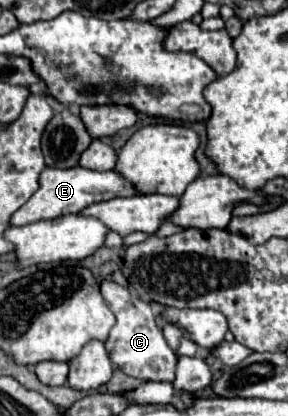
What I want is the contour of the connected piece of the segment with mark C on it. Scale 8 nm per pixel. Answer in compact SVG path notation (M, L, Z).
M102 282L100 290L102 290L102 296L104 296L108 308L116 316L116 324L110 330L110 336L106 340L110 360L128 376L134 376L134 378L140 378L140 380L172 382L178 356L166 344L162 330L158 328L158 324L154 320L150 304L134 298L124 286L120 286L116 282Z

